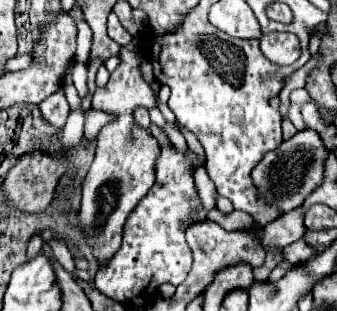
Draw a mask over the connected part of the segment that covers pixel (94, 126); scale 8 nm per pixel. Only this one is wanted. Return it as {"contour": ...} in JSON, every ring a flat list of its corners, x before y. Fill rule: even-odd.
{"contour":[[93,108,85,110,83,116,85,116,85,136,89,136,89,138,97,138,99,130,113,120,113,116,93,110]]}

